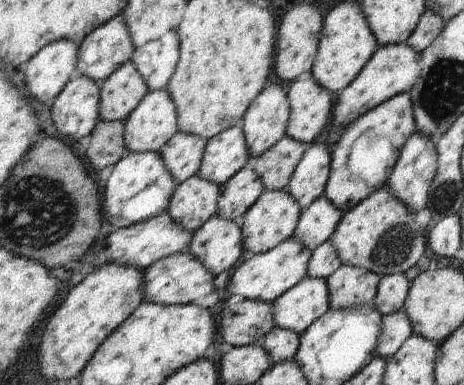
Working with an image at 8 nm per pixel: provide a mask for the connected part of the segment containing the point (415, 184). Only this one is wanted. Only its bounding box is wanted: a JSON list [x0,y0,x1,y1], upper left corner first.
[386,132,438,213]

